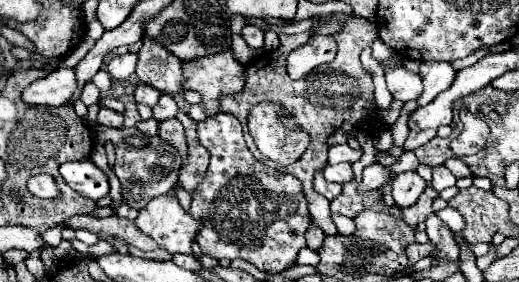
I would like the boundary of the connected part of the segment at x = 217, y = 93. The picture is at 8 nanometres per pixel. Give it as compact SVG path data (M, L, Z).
M230 51L182 63L182 89L198 91L202 95L200 103L206 107L206 115L216 115L220 111L218 99L222 95L234 95L242 87L244 67Z

